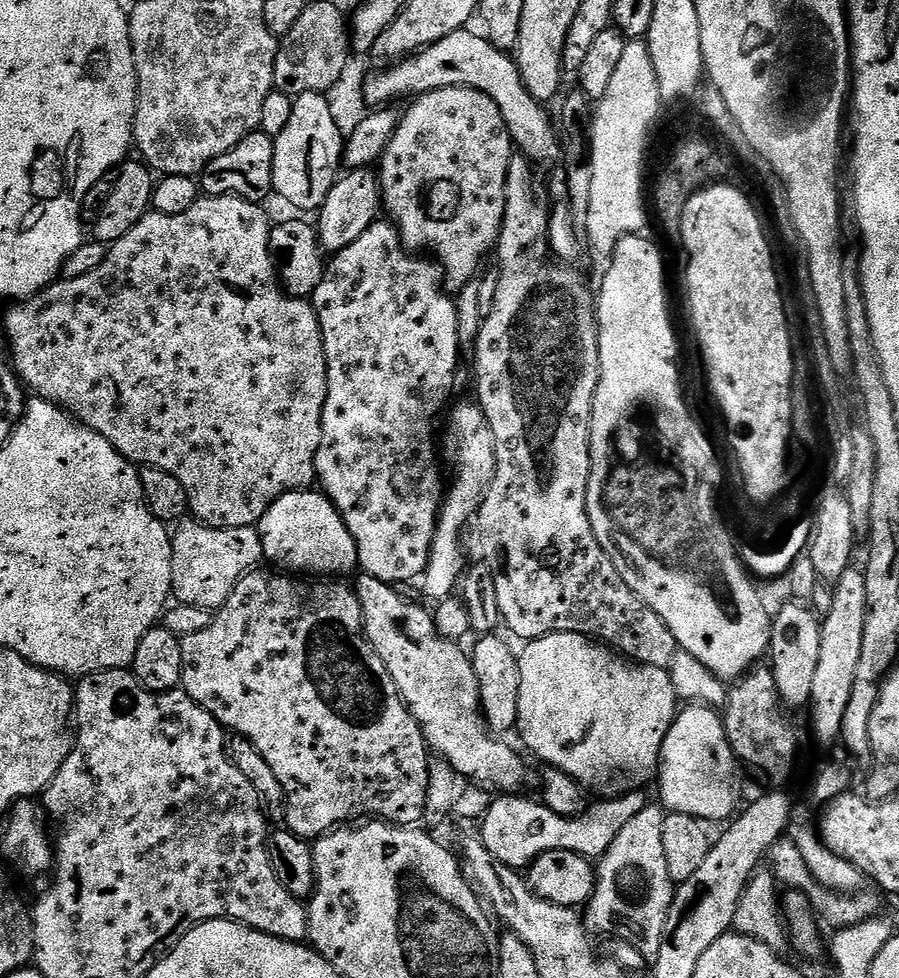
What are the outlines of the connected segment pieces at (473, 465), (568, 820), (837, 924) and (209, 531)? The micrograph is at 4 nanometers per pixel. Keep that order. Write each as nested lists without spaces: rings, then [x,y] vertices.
[[[479,403],[460,404],[452,413],[449,411],[448,425],[442,428],[442,456],[452,467],[452,484],[447,485],[446,495],[440,505],[440,518],[436,522],[436,533],[432,543],[432,553],[428,559],[428,569],[422,577],[424,592],[433,602],[448,599],[457,591],[465,571],[464,548],[460,539],[464,527],[473,523],[480,511],[480,502],[488,485],[492,483],[492,473],[496,471],[496,454],[492,446],[492,431],[486,422]]]
[[[633,790],[615,798],[601,799],[601,804],[596,804],[593,808],[592,805],[585,807],[578,816],[554,814],[554,810],[550,810],[539,799],[527,800],[524,794],[504,794],[491,801],[488,812],[482,817],[480,825],[484,825],[478,829],[478,835],[483,840],[486,850],[490,850],[490,854],[494,854],[498,862],[517,870],[527,869],[533,860],[547,852],[573,852],[579,856],[599,858],[608,849],[610,842],[618,836],[618,830],[622,830],[622,826],[626,826],[630,818],[634,818],[643,808],[648,807],[650,797],[646,793],[644,790]]]
[[[781,837],[773,843],[766,856],[768,861],[770,860],[768,866],[777,883],[780,883],[783,887],[786,885],[787,889],[802,892],[811,902],[812,909],[817,917],[826,926],[828,924],[832,927],[832,930],[849,928],[852,925],[857,925],[858,922],[873,919],[879,913],[877,911],[880,908],[879,898],[881,899],[881,897],[875,891],[872,891],[872,893],[866,892],[867,890],[859,890],[853,893],[842,893],[833,891],[818,882],[798,848],[788,837]]]
[[[184,522],[175,529],[172,536],[172,596],[182,604],[199,604],[201,608],[211,609],[212,604],[223,606],[234,586],[247,572],[257,567],[256,563],[264,560],[264,551],[260,533],[255,527],[250,528],[210,528],[199,522]]]

